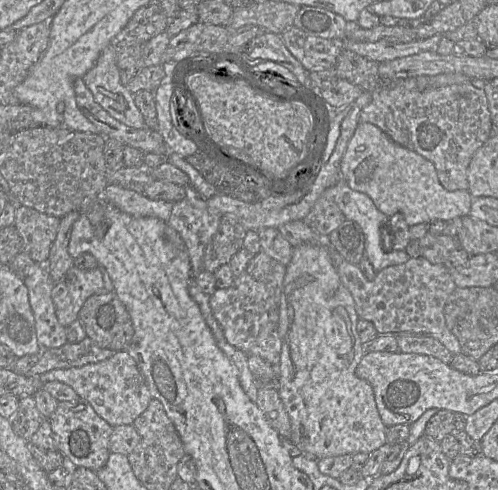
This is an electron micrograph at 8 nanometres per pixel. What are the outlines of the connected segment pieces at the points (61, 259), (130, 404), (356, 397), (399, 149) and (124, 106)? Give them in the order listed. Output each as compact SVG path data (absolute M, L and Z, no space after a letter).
M72 211L60 219L57 236L45 264L54 283L59 282L73 266L73 258L68 253L68 246L73 224L79 215L79 211Z
M125 351L101 362L81 367L54 369L39 375L42 383L59 381L72 387L79 397L87 400L96 413L111 426L133 424L148 407L152 399L149 387L135 360Z
M302 244L293 247L292 259L286 266L279 310L282 349L277 390L291 423L290 442L308 458L319 460L359 452L370 454L386 443L386 426L379 415L373 388L355 373L364 355L357 332L359 319L355 301L331 262L328 246Z
M358 124L339 168L351 189L367 194L377 209L389 217L401 213L409 226L469 215L472 196L468 190L446 190L431 161L397 144L374 124Z
M115 41L103 49L95 65L82 79L95 101L113 118L136 129L146 127L134 95L121 82L116 63Z

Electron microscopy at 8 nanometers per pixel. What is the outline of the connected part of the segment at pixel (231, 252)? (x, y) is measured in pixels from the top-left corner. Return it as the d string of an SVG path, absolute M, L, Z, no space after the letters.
M234 215L221 216L217 232L205 248L203 268L214 273L243 248L246 229Z

